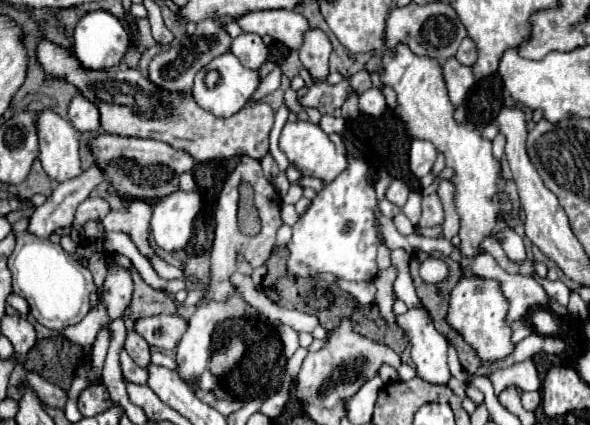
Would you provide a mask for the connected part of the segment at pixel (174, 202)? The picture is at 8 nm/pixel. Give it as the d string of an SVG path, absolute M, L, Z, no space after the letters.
M176 190L162 196L152 210L152 234L160 248L168 252L182 250L194 228L194 218L200 212L200 194Z

